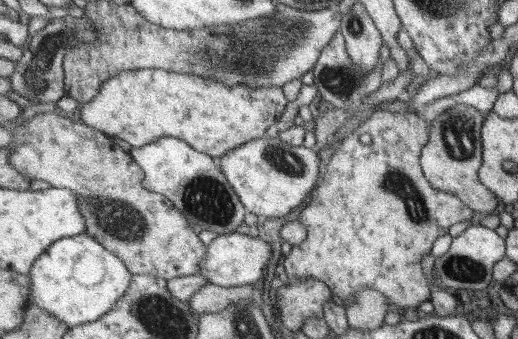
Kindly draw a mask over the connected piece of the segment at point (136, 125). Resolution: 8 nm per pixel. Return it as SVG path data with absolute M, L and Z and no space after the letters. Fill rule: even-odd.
M159 68L125 70L117 75L114 75L111 79L108 79L108 81L101 86L100 93L98 93L96 97L80 106L79 113L76 117L87 126L97 128L99 131L105 132L108 136L112 136L113 138L119 137L119 139L127 141L127 143L132 145L132 147L143 147L144 145L148 145L148 143L156 141L156 139L159 138L177 138L185 140L188 144L191 144L194 148L196 148L197 151L205 152L213 157L221 157L222 155L229 153L232 149L236 149L236 147L252 141L255 137L263 136L263 133L265 133L265 131L267 131L273 123L277 123L277 119L283 115L283 111L285 111L285 107L287 107L287 99L283 97L283 91L281 91L281 89L277 89L277 86L275 86L275 91L273 91L273 101L271 101L271 97L269 97L269 101L267 101L267 99L263 99L263 97L261 97L261 99L259 99L259 97L255 99L255 97L251 97L251 93L253 93L253 89L247 89L247 85L237 85L237 89L229 89L229 93L227 93L225 83L207 81L207 75L205 74L195 76L194 74L181 74L173 72L172 70Z

